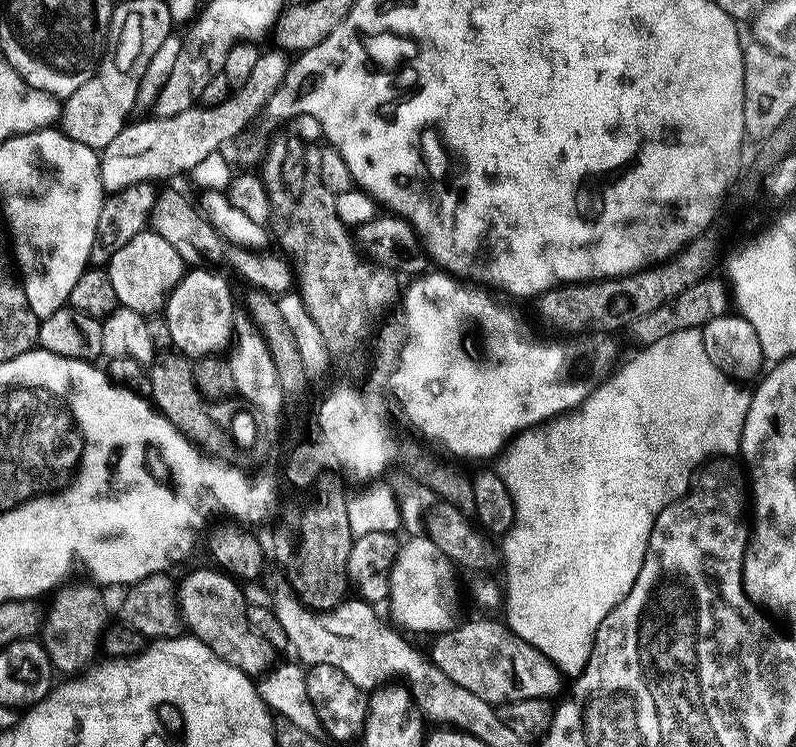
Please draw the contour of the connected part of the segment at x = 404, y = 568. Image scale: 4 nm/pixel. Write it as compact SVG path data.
M418 534L418 537L410 539L397 549L395 564L391 568L390 588L386 609L390 614L389 621L403 631L414 630L416 632L433 632L439 634L449 632L459 625L462 620L458 617L458 592L454 580L454 565L448 560L441 550L434 545L434 542Z

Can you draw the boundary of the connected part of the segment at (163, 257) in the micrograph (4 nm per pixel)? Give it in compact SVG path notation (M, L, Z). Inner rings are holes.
M145 230L130 238L122 250L112 255L106 265L114 292L118 294L121 308L129 308L139 312L141 316L151 317L151 312L159 313L168 302L168 296L178 286L186 271L185 257L180 255L166 238L162 238L151 230Z

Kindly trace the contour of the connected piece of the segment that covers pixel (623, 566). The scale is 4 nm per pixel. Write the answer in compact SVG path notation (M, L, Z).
M699 328L678 330L666 338L653 344L643 345L633 360L628 360L605 384L589 391L584 403L571 413L572 424L565 428L552 428L548 432L548 444L540 444L536 449L523 448L516 442L509 443L508 469L502 475L508 492L512 495L512 527L508 529L504 540L504 572L508 575L508 617L506 623L518 638L522 638L530 646L537 648L548 660L554 662L565 677L575 678L582 674L592 653L592 643L596 637L598 626L630 594L630 586L634 586L634 578L638 578L638 570L642 570L644 555L650 542L650 534L654 530L656 516L662 514L667 504L681 500L691 489L698 469L709 458L725 457L726 452L740 452L740 439L744 433L744 419L748 413L749 393L743 392L739 383L729 380L728 375L710 358L704 345L704 333Z

